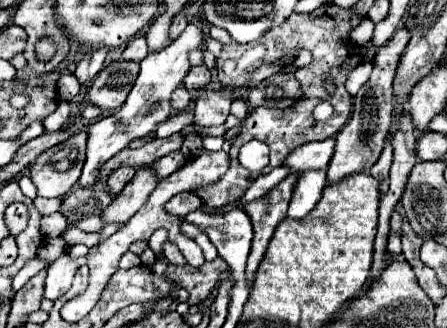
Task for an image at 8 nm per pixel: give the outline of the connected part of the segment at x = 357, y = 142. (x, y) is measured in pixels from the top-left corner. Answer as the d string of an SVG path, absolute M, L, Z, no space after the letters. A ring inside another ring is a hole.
M398 28L394 32L394 36L376 52L372 64L372 76L370 80L360 88L360 92L354 98L354 106L352 106L352 116L348 120L348 124L338 132L336 136L336 152L332 156L332 162L326 170L328 174L328 184L340 182L346 176L354 174L354 172L368 172L370 166L380 158L380 152L384 148L384 140L388 134L388 128L392 124L392 110L394 110L394 74L396 74L396 66L400 62L400 54L404 52L404 48L408 46L408 30L406 28Z

